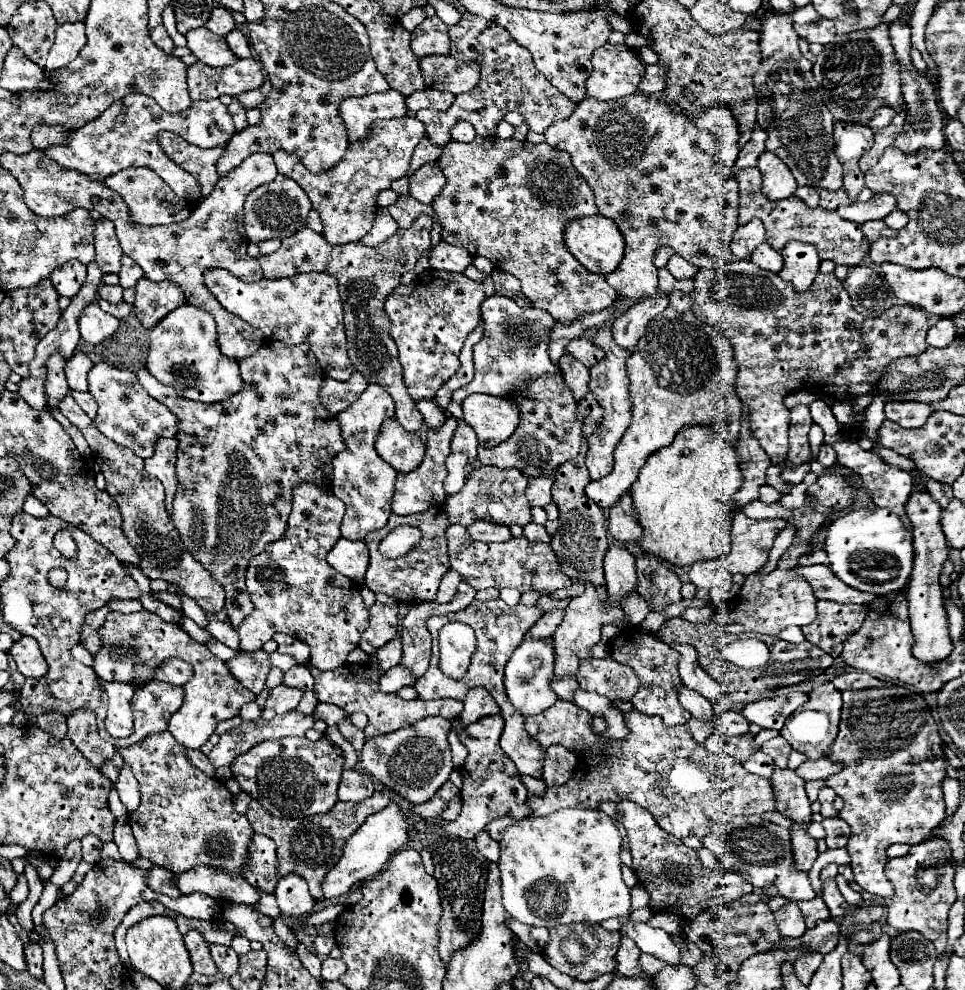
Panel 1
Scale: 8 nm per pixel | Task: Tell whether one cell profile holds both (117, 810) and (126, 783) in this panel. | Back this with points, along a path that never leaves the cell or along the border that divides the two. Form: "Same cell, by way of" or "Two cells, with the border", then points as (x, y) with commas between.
Two cells, with the border (113, 785), (117, 789), (117, 793), (119, 793), (121, 803), (127, 809), (127, 815)

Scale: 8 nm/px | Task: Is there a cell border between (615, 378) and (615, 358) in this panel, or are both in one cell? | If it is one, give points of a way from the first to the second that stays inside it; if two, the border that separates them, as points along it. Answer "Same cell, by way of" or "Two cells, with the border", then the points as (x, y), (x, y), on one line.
Same cell, by way of (614, 368)

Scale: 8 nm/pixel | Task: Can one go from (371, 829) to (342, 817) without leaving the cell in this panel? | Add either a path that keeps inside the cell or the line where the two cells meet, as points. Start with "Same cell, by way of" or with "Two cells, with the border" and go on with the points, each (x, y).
Two cells, with the border (329, 871), (341, 859), (347, 839), (354, 835), (355, 831), (359, 830), (359, 827), (368, 819), (369, 815), (382, 811), (392, 801)

